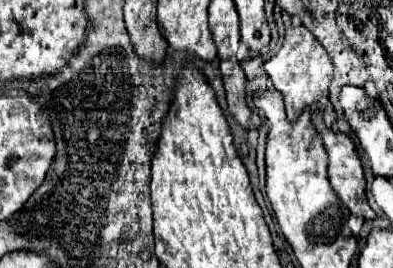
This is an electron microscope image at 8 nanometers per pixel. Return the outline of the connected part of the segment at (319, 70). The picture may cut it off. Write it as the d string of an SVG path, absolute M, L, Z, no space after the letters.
M287 26L285 40L281 50L265 62L265 70L273 80L273 86L283 94L287 118L293 122L299 118L303 108L319 102L323 110L325 124L331 126L337 120L335 108L329 102L329 84L333 80L333 60L327 50L319 44L319 40L305 26Z

